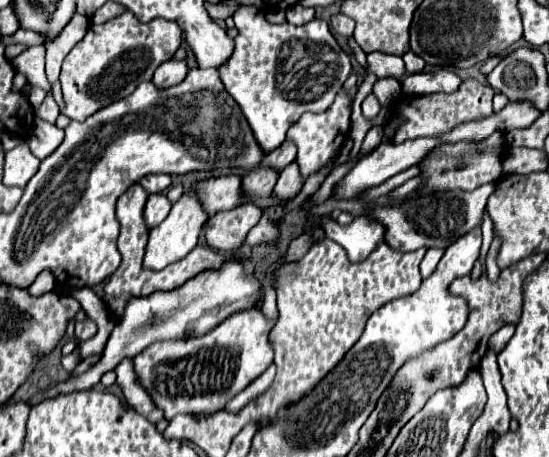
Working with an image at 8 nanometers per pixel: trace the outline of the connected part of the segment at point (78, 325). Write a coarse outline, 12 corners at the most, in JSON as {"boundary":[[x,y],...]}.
{"boundary":[[93,320],[75,322],[75,338],[79,342],[97,334]]}

